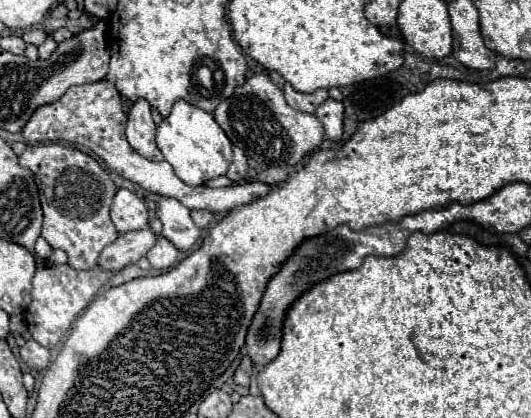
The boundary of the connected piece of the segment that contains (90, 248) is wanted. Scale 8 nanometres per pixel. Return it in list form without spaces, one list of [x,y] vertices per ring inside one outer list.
[[[30,143],[20,155],[20,165],[28,167],[35,176],[44,209],[41,236],[52,249],[66,251],[72,269],[94,269],[100,251],[118,237],[108,213],[116,195],[110,175],[94,157],[58,143]]]

